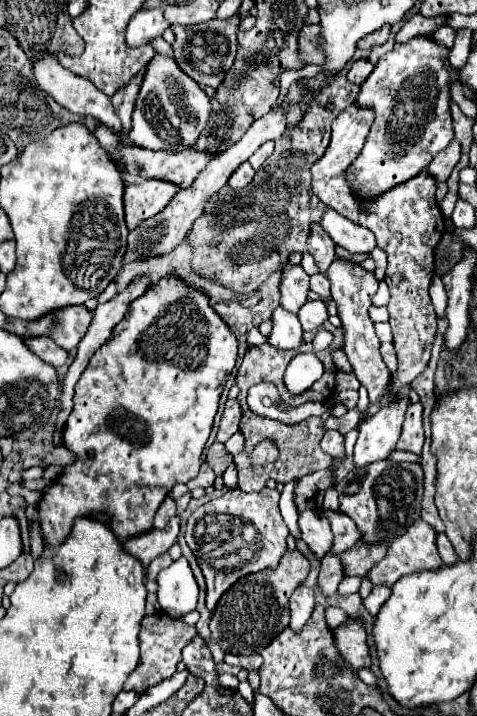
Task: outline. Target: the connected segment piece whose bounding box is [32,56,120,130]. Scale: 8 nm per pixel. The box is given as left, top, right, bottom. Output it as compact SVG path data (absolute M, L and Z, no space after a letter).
M42 56L42 58L36 58L32 60L32 66L34 66L34 76L36 76L36 82L38 86L50 94L60 106L64 106L66 110L74 112L74 114L92 114L96 120L102 120L106 126L110 126L112 130L120 130L120 120L116 118L114 110L112 110L112 102L110 98L100 92L96 86L92 86L90 80L78 76L78 74L72 74L70 70L62 68L56 60L56 56Z

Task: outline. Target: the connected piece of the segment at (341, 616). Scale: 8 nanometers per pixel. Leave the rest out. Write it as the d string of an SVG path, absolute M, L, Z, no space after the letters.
M338 606L326 608L326 624L328 624L330 630L336 630L336 628L348 624L348 620L350 620L350 616L342 608L338 608Z

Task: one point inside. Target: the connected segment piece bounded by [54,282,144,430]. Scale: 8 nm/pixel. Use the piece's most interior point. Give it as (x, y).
(106, 316)

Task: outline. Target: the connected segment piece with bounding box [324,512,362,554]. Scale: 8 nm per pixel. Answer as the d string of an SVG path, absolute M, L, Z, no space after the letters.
M324 512L324 514L326 518L330 518L330 526L334 532L334 546L332 546L334 554L342 554L344 550L350 550L356 542L362 540L362 534L352 522L352 518L348 518L342 512Z

